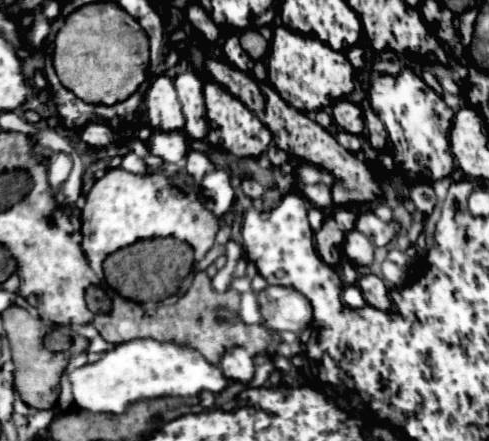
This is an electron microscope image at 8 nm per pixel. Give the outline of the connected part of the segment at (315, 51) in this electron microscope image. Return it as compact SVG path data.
M283 26L275 28L265 66L269 84L279 92L279 96L283 96L283 100L287 100L293 108L307 114L335 106L355 88L353 68L343 52L335 52L315 38L293 34Z

